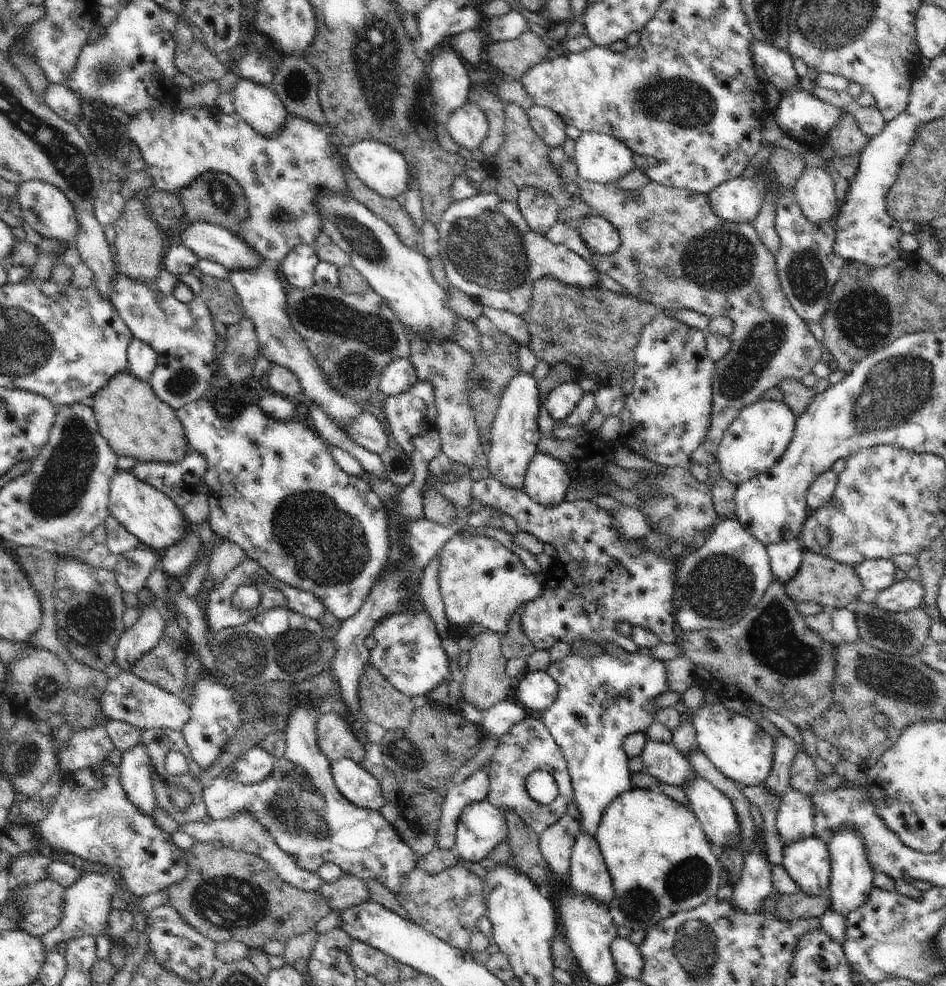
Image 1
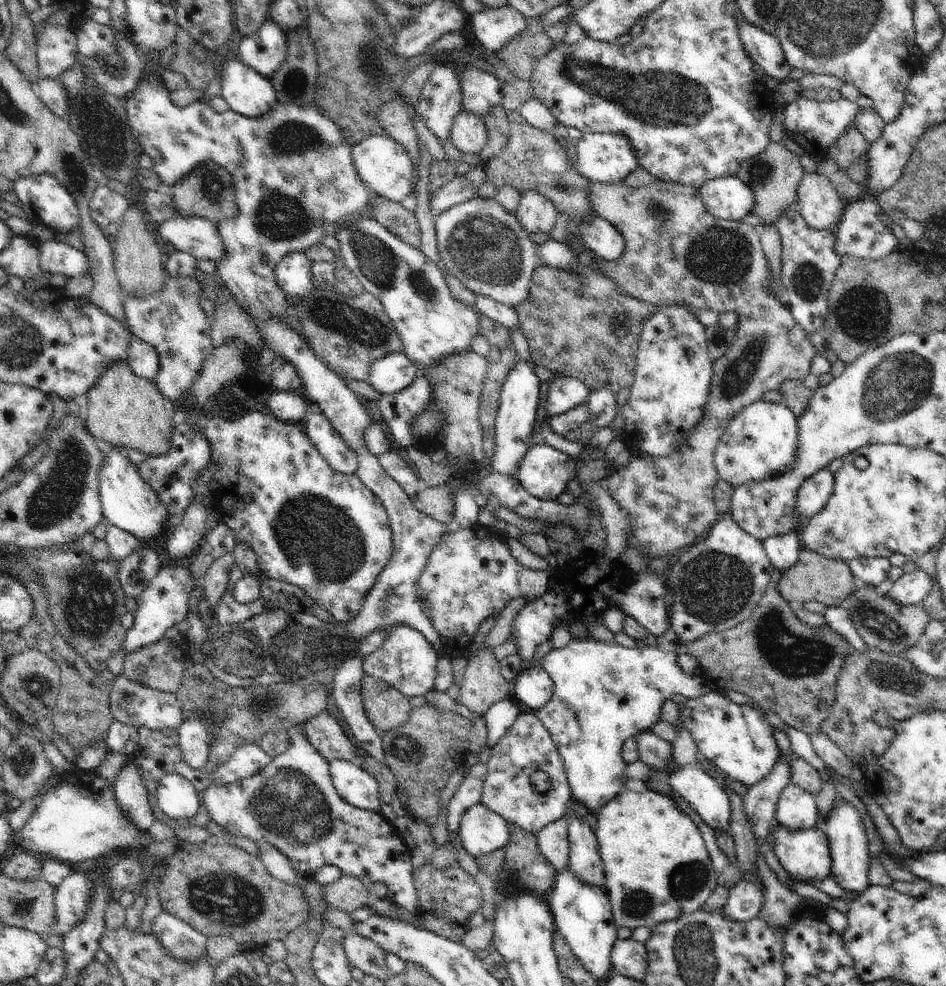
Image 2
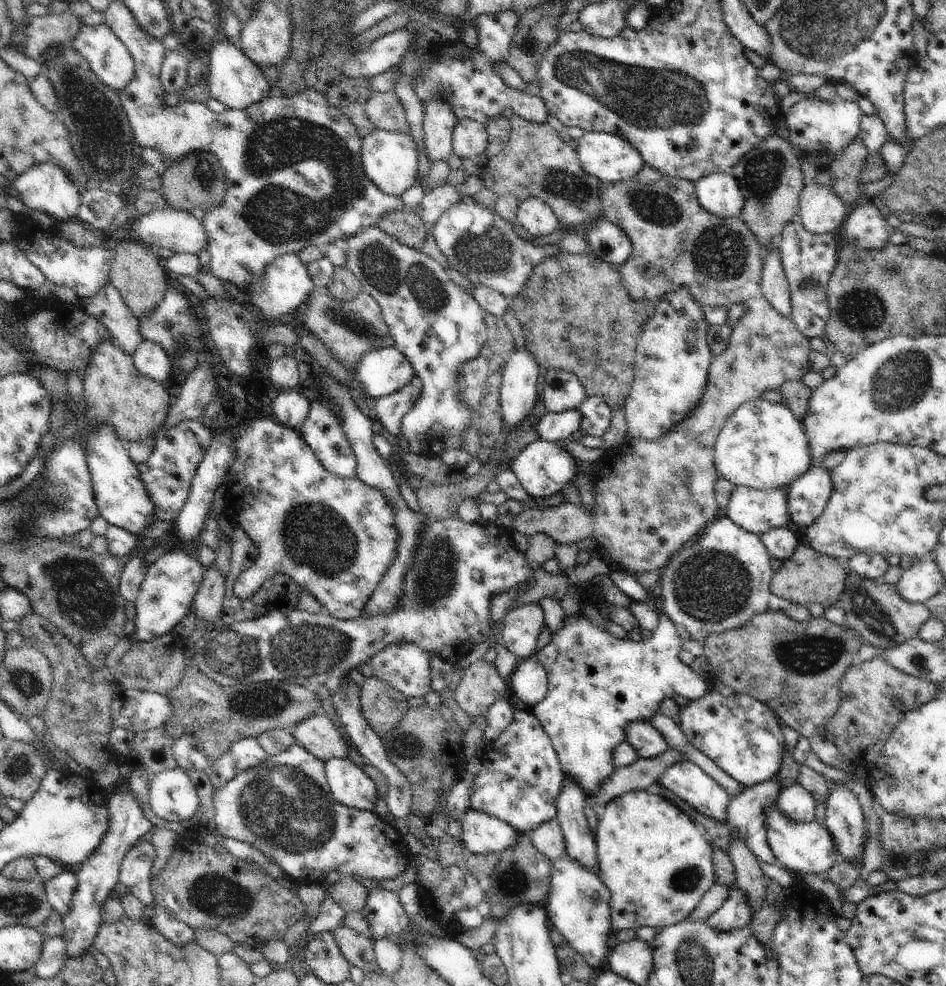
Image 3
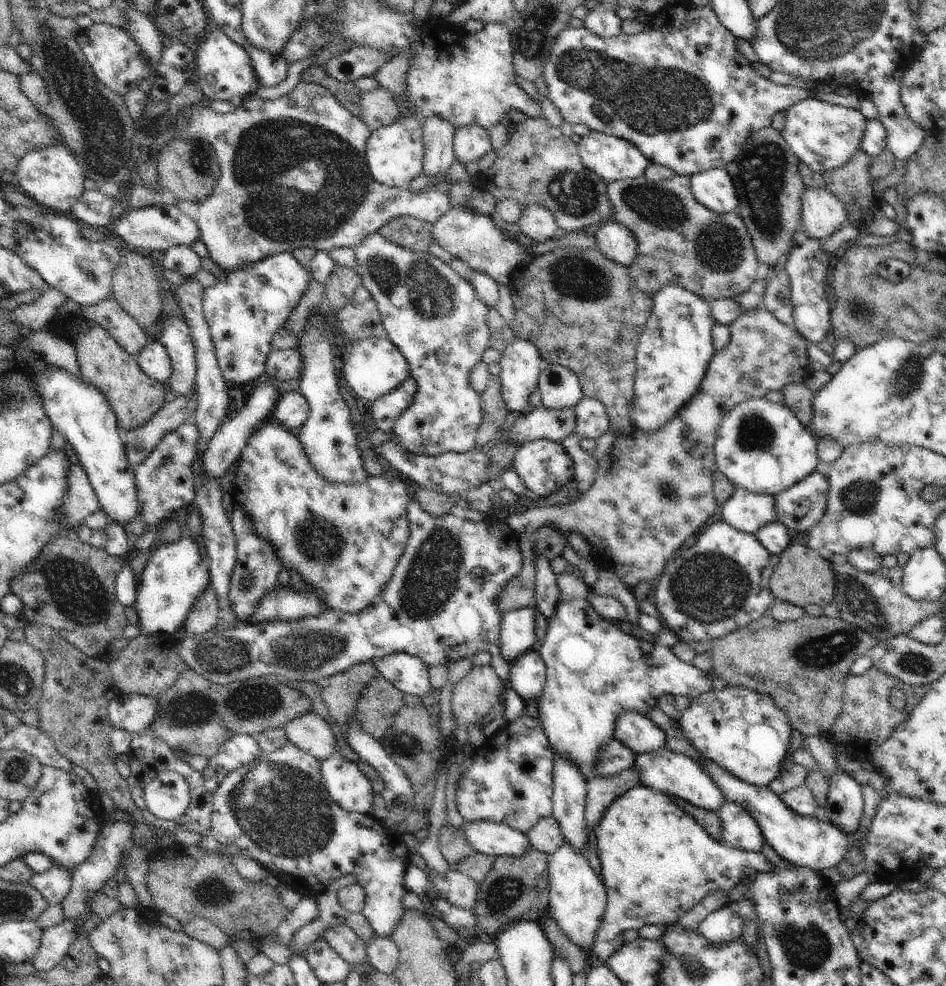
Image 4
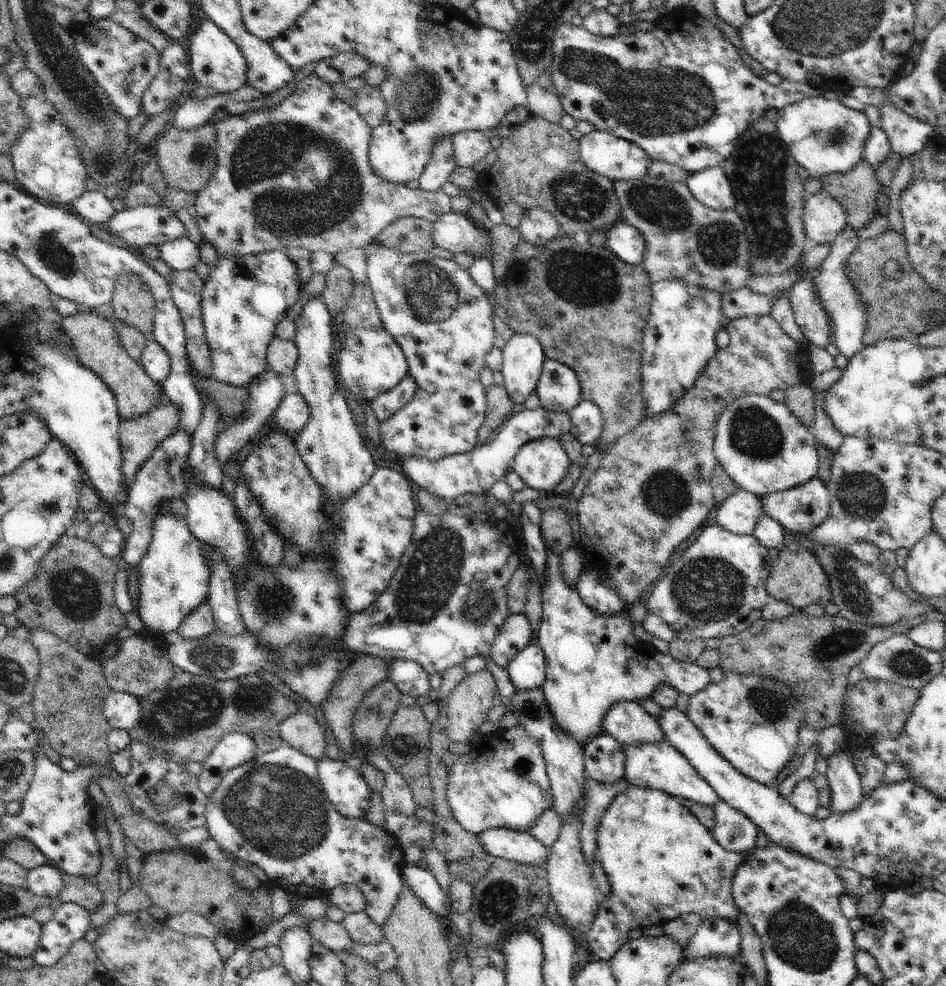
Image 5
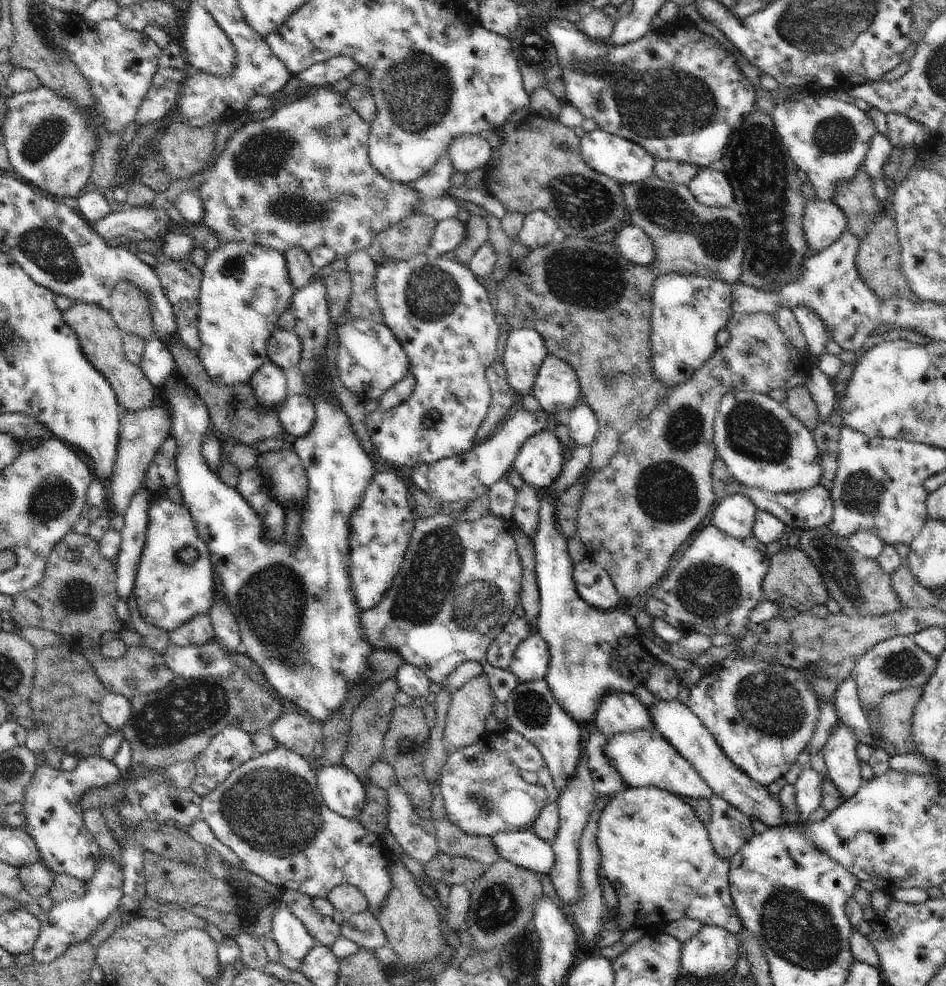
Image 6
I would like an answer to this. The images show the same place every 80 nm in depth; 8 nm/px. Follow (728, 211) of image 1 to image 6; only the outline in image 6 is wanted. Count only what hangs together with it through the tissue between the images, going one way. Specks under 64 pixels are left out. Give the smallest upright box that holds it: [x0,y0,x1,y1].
[687,167,734,207]

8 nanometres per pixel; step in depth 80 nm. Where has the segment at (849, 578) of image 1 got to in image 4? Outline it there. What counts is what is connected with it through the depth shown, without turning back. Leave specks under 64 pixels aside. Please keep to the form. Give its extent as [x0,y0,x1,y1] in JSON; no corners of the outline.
[769,546,837,609]

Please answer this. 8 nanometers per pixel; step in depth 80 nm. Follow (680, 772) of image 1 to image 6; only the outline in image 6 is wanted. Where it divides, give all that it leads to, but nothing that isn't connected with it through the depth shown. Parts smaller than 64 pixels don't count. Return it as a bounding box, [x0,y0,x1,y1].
[593,691,655,737]

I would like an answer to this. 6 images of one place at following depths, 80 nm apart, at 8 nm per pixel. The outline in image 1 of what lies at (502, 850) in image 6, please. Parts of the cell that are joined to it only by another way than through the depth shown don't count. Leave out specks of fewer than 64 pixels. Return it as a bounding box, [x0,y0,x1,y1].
[453,800,507,863]

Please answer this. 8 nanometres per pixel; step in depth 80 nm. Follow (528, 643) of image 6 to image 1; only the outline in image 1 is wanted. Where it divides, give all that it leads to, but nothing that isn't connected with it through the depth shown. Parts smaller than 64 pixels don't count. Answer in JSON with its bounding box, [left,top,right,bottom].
[514,671,558,715]

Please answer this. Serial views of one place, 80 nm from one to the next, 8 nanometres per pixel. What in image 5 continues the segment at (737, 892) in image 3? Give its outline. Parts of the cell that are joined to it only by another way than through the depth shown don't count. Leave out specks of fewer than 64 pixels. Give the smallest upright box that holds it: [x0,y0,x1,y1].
[684,917,741,957]

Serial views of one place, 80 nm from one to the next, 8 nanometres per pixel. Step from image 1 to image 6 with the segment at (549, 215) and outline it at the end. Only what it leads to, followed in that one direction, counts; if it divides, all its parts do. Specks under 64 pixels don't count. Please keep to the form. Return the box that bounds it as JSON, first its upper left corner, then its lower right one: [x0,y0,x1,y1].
[517,209,560,250]

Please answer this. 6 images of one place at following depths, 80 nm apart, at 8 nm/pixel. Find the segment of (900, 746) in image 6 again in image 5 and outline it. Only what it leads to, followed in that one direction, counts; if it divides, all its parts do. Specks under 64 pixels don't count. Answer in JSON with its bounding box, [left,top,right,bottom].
[843,677,921,746]

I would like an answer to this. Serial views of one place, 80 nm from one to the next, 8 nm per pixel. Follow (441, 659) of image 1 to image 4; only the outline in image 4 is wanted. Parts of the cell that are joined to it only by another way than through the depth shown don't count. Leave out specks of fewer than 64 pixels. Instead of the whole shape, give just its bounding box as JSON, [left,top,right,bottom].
[374,653,431,697]

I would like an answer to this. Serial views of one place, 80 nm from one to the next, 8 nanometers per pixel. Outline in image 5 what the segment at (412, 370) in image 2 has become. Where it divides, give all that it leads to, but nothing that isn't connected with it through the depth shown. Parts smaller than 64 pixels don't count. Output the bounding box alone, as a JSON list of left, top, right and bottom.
[337,328,409,405]

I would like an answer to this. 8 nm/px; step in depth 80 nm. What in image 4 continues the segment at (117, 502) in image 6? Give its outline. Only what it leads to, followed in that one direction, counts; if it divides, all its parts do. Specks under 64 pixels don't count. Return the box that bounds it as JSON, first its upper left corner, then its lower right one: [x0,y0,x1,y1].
[122,390,198,470]

